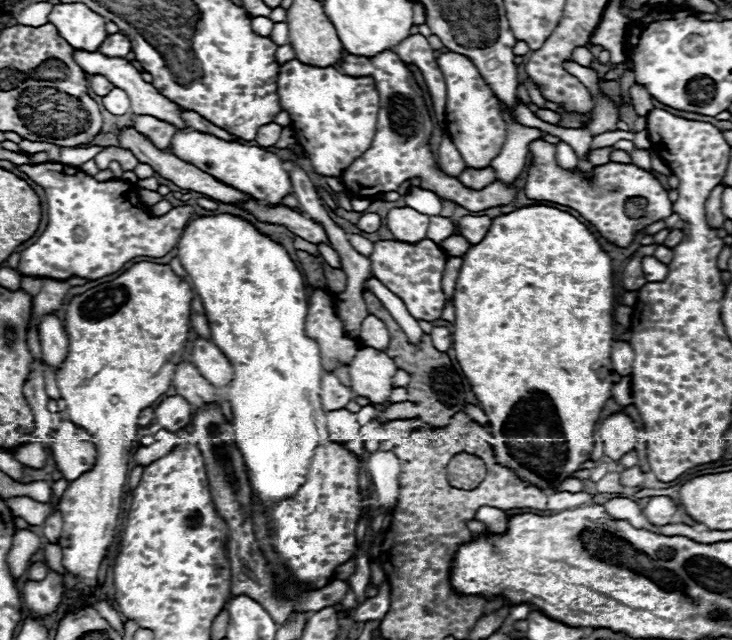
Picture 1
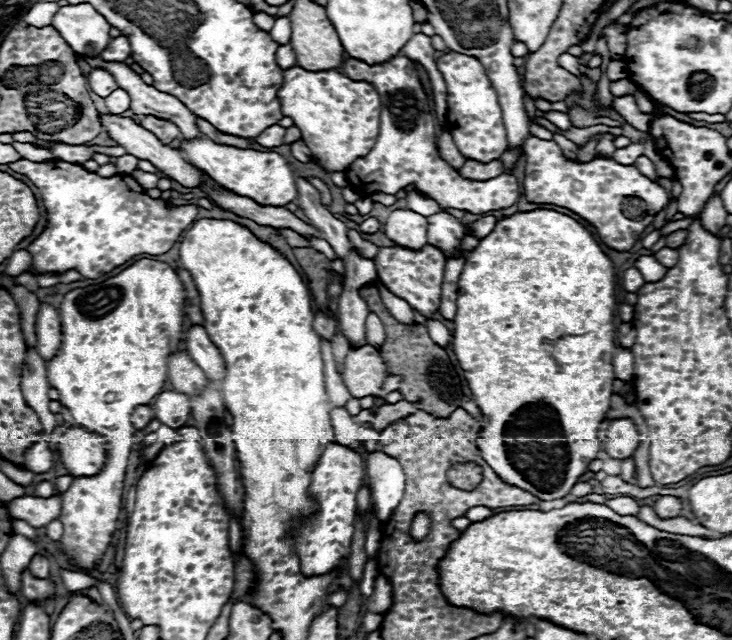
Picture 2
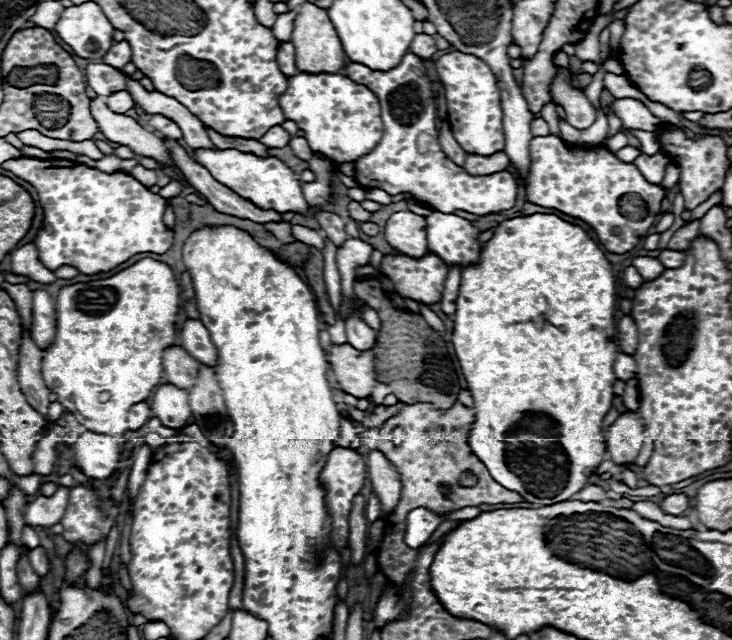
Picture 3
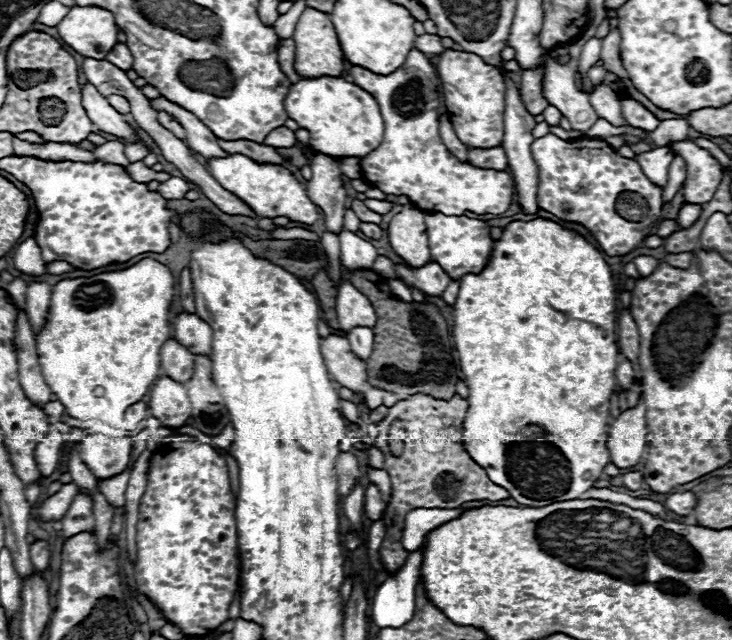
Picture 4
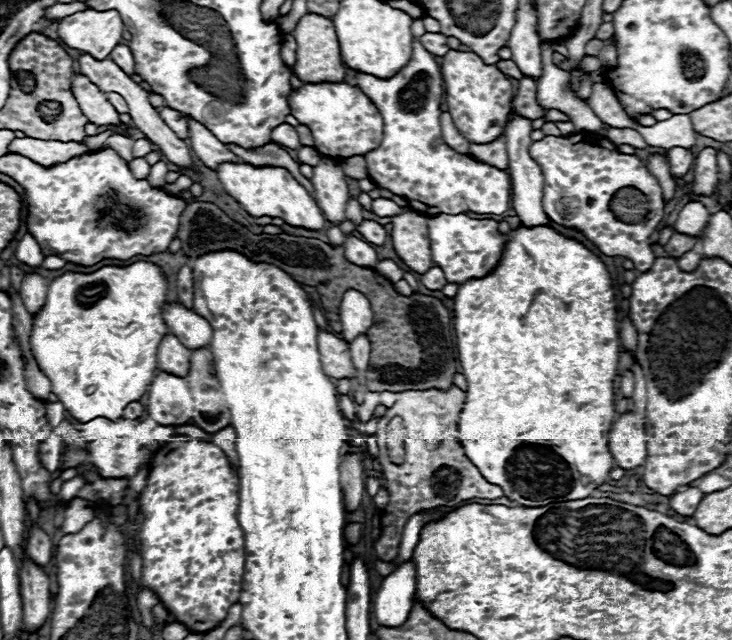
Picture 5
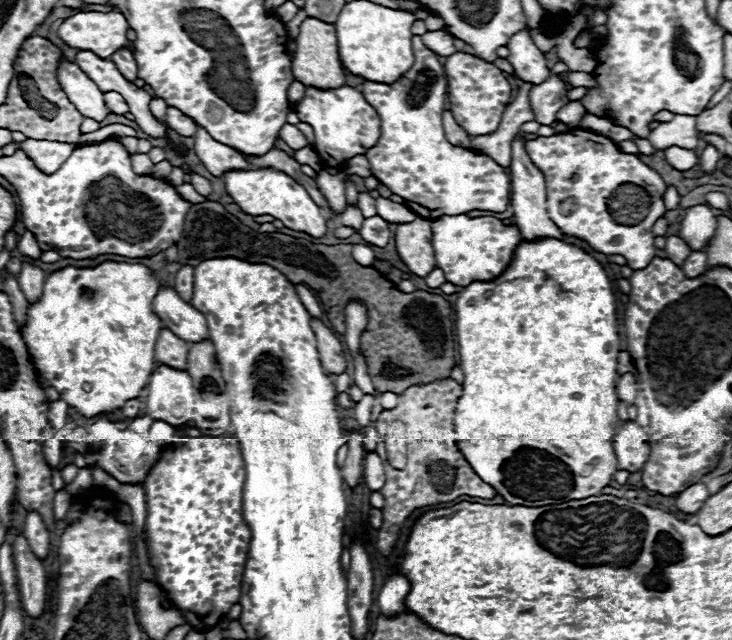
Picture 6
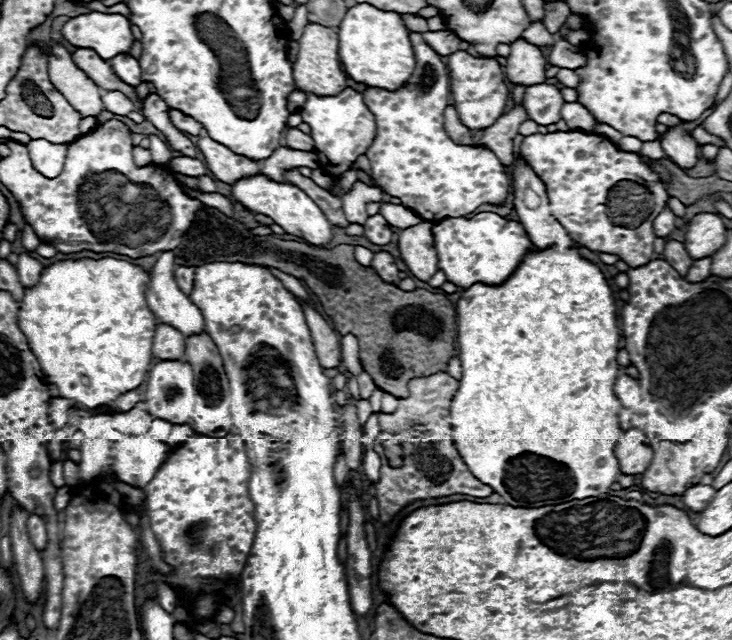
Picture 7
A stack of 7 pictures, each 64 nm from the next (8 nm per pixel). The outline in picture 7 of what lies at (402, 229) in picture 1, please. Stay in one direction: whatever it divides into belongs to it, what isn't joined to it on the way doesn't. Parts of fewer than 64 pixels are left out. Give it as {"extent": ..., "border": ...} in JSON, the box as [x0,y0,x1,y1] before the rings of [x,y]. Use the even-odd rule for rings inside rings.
{"extent":[398,222,438,282],"border":[[[420,222],[406,230],[400,230],[398,250],[408,270],[418,278],[428,282],[438,270],[438,254],[434,248],[434,236],[430,222]]]}

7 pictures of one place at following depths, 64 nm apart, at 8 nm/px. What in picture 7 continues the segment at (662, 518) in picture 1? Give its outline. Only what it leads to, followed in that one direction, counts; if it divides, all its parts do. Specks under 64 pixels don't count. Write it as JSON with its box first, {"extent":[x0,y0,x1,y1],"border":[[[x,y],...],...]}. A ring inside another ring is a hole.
{"extent":[682,484,716,512],"border":[[[698,484],[698,486],[688,488],[682,494],[682,502],[686,504],[686,508],[700,512],[708,506],[708,502],[714,498],[714,494],[716,494],[716,488],[712,488],[710,484]]]}

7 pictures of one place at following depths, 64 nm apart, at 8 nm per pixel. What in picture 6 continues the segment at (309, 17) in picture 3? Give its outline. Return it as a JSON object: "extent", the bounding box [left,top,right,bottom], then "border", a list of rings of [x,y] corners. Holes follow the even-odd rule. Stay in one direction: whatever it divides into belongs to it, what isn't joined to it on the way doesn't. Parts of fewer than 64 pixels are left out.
{"extent":[292,18,346,90],"border":[[[306,18],[300,26],[300,34],[296,38],[296,54],[292,58],[292,74],[304,86],[312,86],[318,90],[332,90],[346,84],[344,66],[338,56],[336,30],[332,24],[326,24],[316,18]]]}

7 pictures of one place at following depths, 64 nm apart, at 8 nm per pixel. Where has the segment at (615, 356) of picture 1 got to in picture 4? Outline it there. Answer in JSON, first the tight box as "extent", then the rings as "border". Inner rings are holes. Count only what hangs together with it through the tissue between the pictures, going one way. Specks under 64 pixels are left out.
{"extent":[616,360,634,390],"border":[[[622,360],[616,368],[616,380],[618,380],[618,386],[622,390],[630,390],[632,386],[632,380],[634,380],[634,370],[632,370],[632,364],[628,360]]]}

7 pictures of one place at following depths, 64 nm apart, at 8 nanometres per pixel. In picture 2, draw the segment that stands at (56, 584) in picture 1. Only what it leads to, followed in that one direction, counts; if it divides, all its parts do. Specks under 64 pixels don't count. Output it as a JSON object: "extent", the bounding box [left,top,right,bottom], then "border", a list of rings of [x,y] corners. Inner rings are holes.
{"extent":[20,568,54,602],"border":[[[28,568],[22,572],[20,582],[22,582],[20,594],[22,594],[26,600],[30,600],[30,602],[46,600],[48,596],[54,594],[54,584],[52,584],[50,580],[46,580],[46,578],[34,578]]]}

